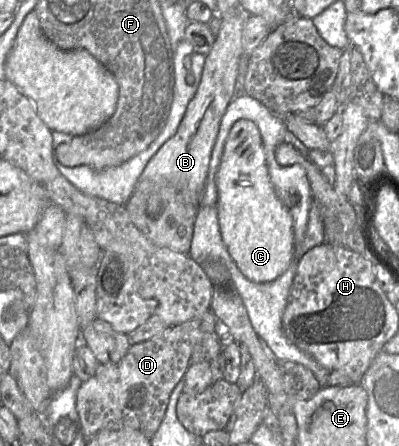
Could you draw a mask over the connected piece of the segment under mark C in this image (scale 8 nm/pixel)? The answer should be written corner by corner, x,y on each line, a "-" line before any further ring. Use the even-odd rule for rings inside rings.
249,119
237,120
226,139
216,173
217,213
222,240
249,280
270,282
282,275
293,258
293,219
277,197
265,161
261,135

